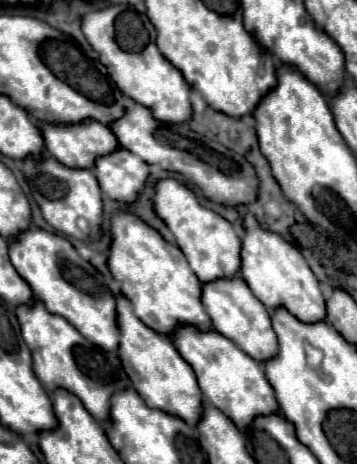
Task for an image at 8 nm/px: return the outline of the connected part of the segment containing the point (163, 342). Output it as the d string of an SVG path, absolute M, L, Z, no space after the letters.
M116 296L118 306L118 330L120 330L120 350L118 356L122 360L122 366L132 380L134 390L142 394L144 402L148 406L154 406L170 416L182 418L188 426L196 426L202 418L202 392L196 382L196 374L190 368L190 364L180 356L174 342L166 338L164 334L158 334L150 330L130 306L130 300L124 296Z

